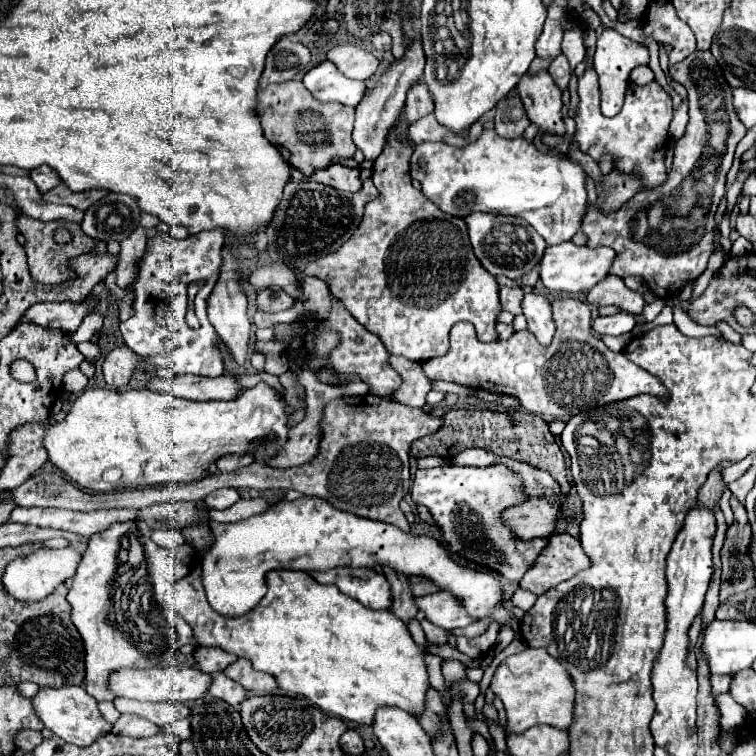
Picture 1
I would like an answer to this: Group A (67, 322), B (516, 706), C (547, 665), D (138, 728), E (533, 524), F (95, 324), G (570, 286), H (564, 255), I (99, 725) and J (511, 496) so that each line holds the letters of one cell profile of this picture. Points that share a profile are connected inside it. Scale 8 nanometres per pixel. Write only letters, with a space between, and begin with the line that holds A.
A
B C
D
E
F
G H
I
J

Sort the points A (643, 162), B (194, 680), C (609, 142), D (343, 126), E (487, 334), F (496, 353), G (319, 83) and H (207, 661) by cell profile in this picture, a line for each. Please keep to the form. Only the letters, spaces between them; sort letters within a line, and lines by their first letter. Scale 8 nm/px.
A C
B
D
E
F
G
H

